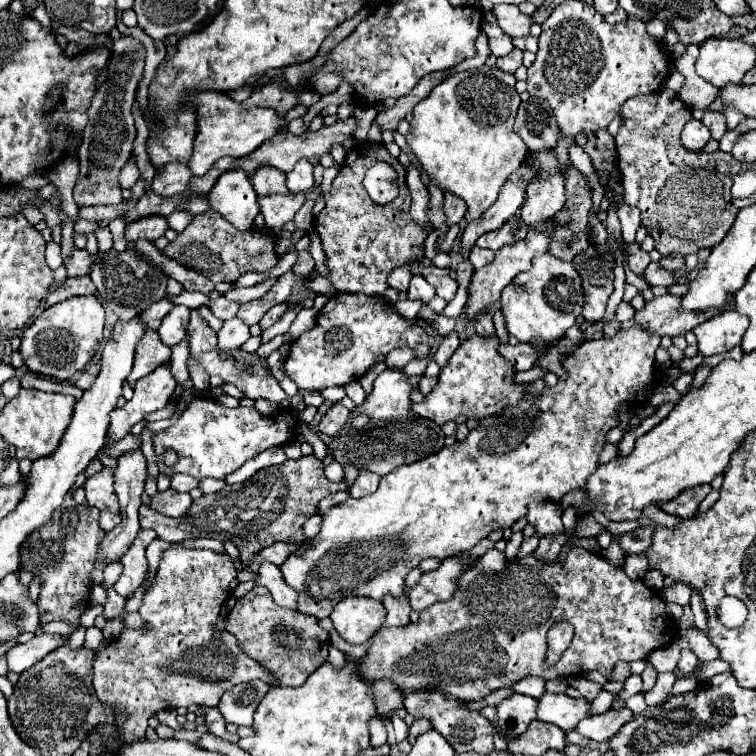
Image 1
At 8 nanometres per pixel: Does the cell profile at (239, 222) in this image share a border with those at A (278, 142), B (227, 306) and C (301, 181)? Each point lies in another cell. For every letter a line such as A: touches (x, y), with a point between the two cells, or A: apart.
A: touches (227, 171)
B: apart
C: apart

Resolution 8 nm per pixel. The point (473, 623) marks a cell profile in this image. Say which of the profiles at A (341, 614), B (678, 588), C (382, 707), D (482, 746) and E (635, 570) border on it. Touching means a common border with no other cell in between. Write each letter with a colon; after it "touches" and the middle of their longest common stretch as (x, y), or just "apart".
A: touches (375, 631)
B: touches (662, 597)
C: touches (392, 683)
D: touches (436, 689)
E: touches (630, 577)

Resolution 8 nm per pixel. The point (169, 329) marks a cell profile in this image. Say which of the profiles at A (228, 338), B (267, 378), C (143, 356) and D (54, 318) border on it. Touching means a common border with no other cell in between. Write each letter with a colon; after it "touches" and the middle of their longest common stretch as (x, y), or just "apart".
A: apart
B: touches (188, 322)
C: touches (162, 340)
D: apart

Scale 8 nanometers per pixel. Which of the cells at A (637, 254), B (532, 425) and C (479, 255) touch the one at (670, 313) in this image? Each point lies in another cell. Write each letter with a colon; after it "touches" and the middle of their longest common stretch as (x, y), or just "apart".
A: apart
B: touches (647, 330)
C: apart

